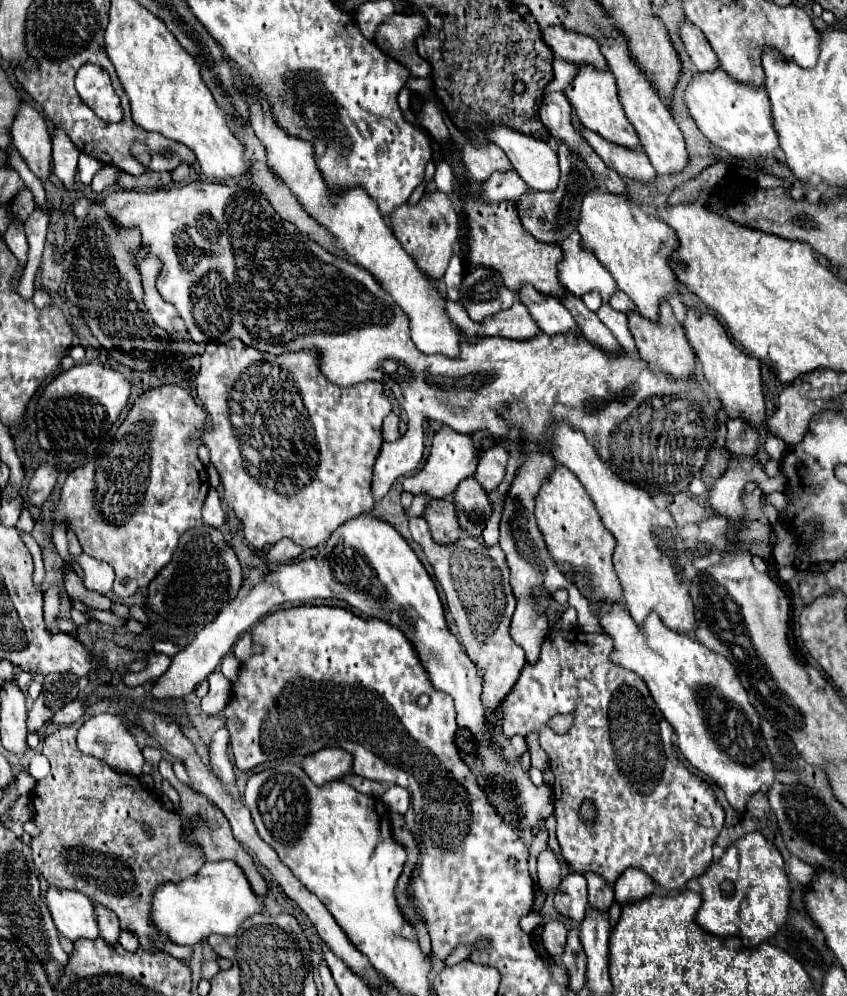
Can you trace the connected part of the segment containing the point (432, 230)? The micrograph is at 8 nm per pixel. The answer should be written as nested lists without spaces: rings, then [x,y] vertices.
[[[436,190],[430,196],[424,194],[416,206],[404,204],[402,208],[398,208],[398,212],[394,212],[394,218],[388,218],[388,220],[392,224],[394,236],[400,240],[404,250],[410,256],[414,256],[414,262],[422,270],[422,274],[434,280],[442,280],[448,268],[448,262],[454,254],[454,244],[458,242],[458,236],[460,236],[458,214],[454,210],[452,200],[446,194]]]

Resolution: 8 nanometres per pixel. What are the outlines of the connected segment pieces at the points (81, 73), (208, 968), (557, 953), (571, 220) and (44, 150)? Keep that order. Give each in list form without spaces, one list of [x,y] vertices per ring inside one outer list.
[[[86,64],[76,74],[76,90],[80,98],[106,122],[118,122],[122,118],[120,98],[110,84],[110,76],[104,68]]]
[[[206,944],[206,946],[204,946],[204,964],[202,964],[202,976],[204,976],[204,978],[208,978],[208,980],[210,980],[210,978],[212,978],[212,976],[214,976],[214,974],[220,970],[214,958],[216,958],[216,954],[214,954],[214,952],[212,952],[212,948]]]
[[[552,918],[552,920],[548,920],[544,924],[542,944],[548,950],[548,954],[552,958],[556,958],[556,960],[562,956],[562,952],[566,948],[566,932],[568,932],[566,926],[560,920],[556,920],[556,918]]]
[[[564,142],[558,144],[558,158],[560,158],[562,176],[554,194],[540,194],[532,190],[524,198],[514,200],[514,206],[520,214],[520,220],[526,232],[530,232],[536,240],[544,244],[554,244],[554,246],[560,246],[576,230],[580,222],[578,218],[580,218],[582,198],[594,188],[600,188],[600,182],[594,178],[594,174],[590,174],[590,168],[586,166],[586,162],[568,144]]]
[[[22,104],[12,124],[12,144],[26,160],[28,168],[48,182],[52,176],[52,144],[44,118],[28,104]]]

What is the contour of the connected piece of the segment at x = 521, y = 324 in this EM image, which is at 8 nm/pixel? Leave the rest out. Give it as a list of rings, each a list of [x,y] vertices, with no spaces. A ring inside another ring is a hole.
[[[444,300],[444,308],[450,320],[458,324],[458,328],[464,330],[464,336],[470,340],[476,336],[504,336],[514,340],[530,340],[542,334],[542,330],[530,316],[528,308],[522,306],[520,300],[516,300],[512,308],[498,312],[496,316],[492,316],[490,320],[484,320],[482,324],[472,322],[470,316],[466,316],[466,310],[462,310],[462,304],[458,302]]]

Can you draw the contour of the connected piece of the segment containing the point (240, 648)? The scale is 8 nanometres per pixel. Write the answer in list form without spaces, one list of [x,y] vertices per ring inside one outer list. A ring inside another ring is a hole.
[[[246,632],[246,634],[242,634],[242,636],[238,638],[238,642],[234,644],[234,656],[236,656],[236,660],[238,660],[240,664],[246,664],[252,654],[256,654],[256,644],[254,644],[254,640],[252,640],[252,634]]]

